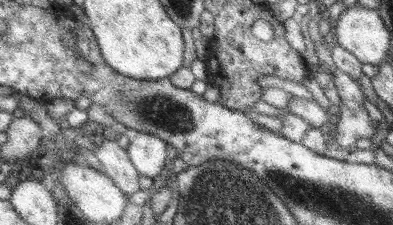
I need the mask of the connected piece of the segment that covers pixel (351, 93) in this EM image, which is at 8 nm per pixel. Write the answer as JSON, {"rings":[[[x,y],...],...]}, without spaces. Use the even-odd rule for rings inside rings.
{"rings":[[[338,68],[333,71],[333,77],[332,82],[340,96],[340,119],[336,123],[336,135],[330,141],[350,150],[358,140],[374,139],[376,123],[363,106],[365,96],[356,81]]]}

